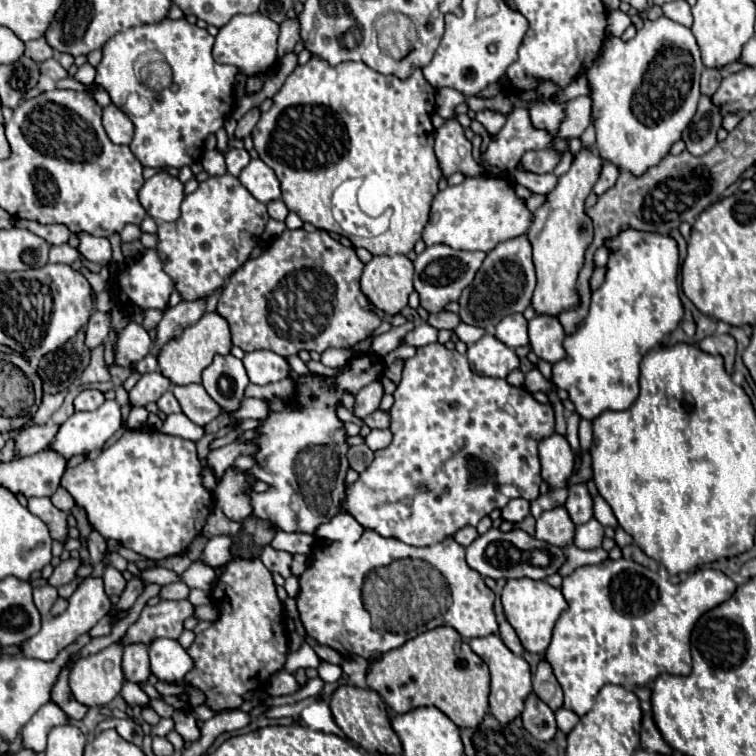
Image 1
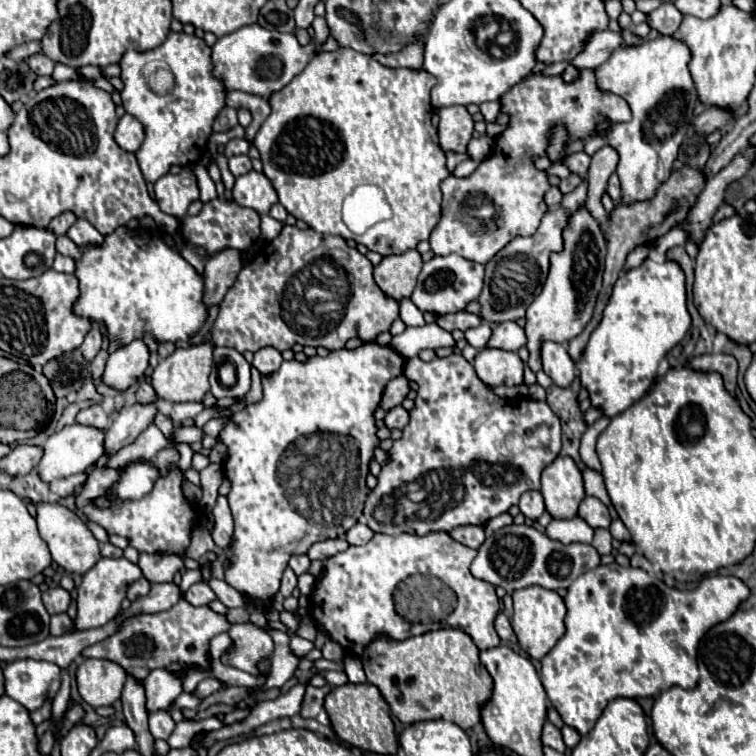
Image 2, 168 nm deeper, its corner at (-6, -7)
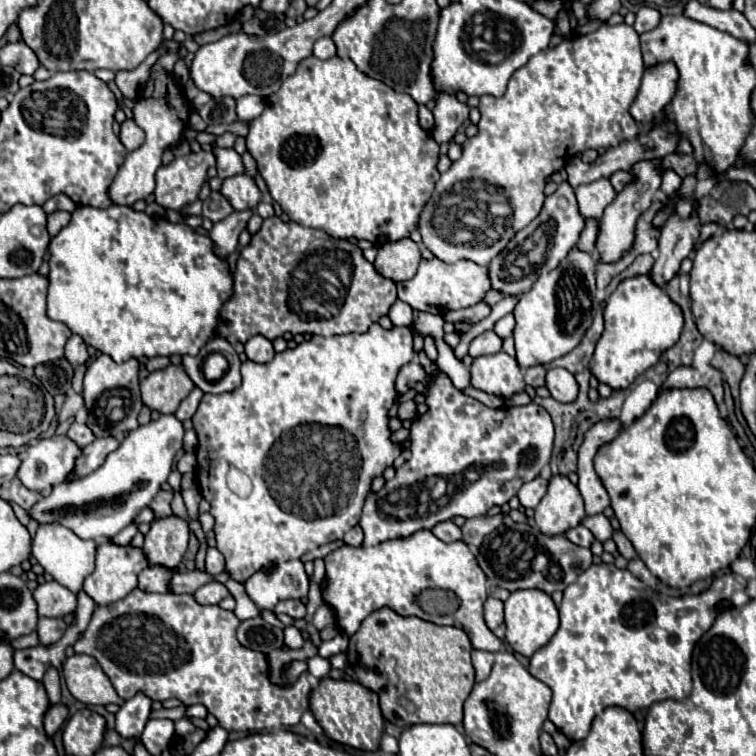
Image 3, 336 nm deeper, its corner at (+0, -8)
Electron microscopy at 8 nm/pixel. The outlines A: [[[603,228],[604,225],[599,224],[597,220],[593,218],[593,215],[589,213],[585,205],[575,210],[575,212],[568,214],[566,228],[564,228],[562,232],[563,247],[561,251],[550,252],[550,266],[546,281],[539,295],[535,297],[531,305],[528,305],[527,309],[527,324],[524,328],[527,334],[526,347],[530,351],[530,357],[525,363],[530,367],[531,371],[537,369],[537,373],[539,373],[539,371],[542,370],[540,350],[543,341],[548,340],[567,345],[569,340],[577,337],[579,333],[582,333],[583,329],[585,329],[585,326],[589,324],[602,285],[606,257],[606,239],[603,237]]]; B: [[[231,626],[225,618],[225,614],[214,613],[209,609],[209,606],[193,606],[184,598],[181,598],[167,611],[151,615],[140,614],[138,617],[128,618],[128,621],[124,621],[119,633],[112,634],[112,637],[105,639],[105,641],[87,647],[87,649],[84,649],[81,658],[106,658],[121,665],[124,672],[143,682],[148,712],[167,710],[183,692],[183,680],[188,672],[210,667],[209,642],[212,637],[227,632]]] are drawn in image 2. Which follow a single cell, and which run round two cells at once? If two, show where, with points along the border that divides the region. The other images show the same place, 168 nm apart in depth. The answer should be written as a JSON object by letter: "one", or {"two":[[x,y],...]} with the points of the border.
{"A":"one","B":{"two":[[195,668],[188,664],[176,670],[157,667],[142,681]]}}

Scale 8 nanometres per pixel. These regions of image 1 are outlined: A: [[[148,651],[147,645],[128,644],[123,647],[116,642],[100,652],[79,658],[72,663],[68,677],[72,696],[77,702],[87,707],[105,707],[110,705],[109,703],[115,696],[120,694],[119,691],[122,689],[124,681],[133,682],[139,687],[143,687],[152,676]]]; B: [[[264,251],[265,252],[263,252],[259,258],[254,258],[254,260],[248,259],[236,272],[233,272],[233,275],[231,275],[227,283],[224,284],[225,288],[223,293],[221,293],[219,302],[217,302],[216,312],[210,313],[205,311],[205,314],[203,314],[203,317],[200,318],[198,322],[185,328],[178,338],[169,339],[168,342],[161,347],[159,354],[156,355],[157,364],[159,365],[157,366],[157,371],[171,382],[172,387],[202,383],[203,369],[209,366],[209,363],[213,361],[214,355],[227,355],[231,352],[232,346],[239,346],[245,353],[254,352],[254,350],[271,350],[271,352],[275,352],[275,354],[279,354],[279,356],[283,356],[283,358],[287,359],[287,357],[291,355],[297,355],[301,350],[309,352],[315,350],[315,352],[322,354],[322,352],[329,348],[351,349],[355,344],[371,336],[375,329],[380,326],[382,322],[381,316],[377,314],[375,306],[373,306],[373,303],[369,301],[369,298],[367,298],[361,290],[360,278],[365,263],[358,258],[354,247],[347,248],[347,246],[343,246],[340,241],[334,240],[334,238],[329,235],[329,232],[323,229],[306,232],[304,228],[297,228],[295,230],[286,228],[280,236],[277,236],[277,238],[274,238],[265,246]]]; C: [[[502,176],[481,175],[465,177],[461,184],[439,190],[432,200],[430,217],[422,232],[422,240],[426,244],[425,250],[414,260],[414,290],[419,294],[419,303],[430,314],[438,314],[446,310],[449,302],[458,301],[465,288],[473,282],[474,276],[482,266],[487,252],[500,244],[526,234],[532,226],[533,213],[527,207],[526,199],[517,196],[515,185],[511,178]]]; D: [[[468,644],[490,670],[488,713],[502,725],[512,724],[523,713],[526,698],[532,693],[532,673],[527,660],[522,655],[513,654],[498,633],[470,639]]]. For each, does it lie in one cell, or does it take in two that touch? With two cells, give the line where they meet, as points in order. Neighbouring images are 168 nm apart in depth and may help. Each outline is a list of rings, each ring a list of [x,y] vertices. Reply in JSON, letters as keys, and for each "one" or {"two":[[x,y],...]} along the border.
{"A":{"two":[[124,647],[121,655],[121,669],[124,680]]},"B":{"two":[[216,310],[228,325],[232,345]]},"C":{"two":[[426,246],[434,243],[444,243],[454,249],[479,250],[485,253]]},"D":"one"}

